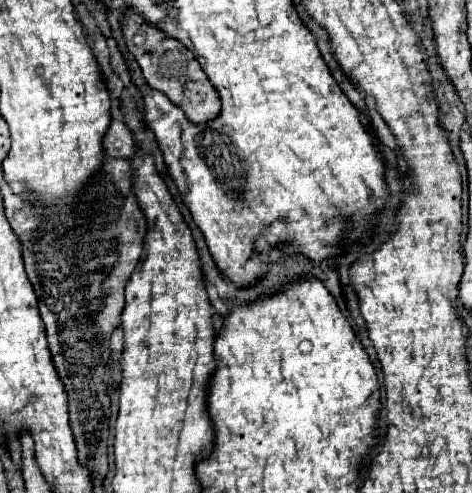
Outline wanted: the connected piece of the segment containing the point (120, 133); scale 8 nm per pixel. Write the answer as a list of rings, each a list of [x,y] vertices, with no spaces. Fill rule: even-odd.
[[[111,121],[103,137],[103,151],[107,157],[121,157],[121,159],[131,159],[135,155],[133,135],[123,121]]]

